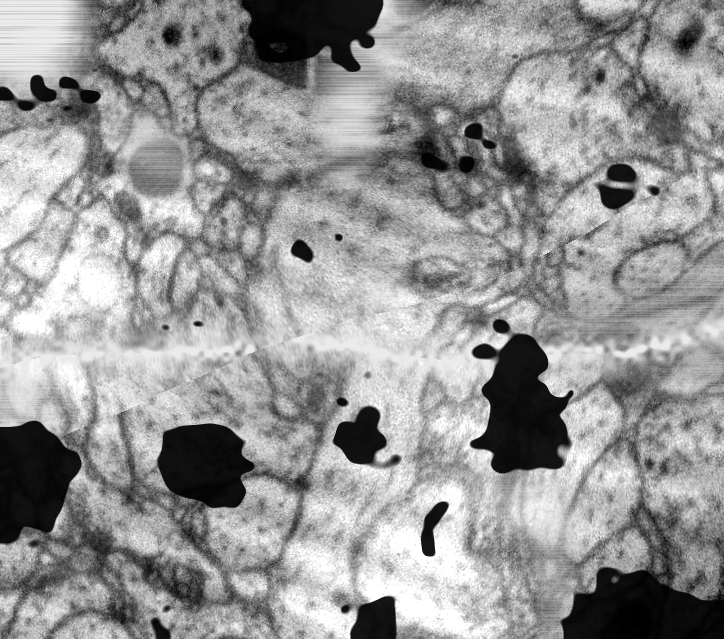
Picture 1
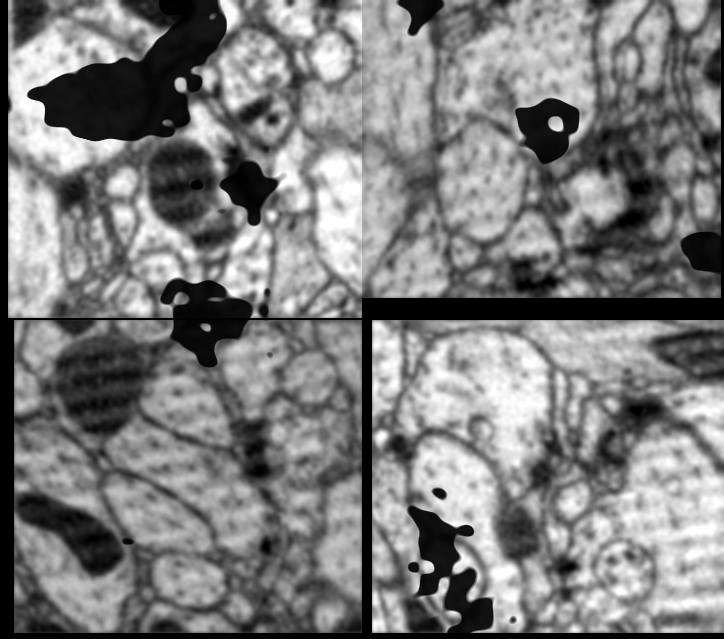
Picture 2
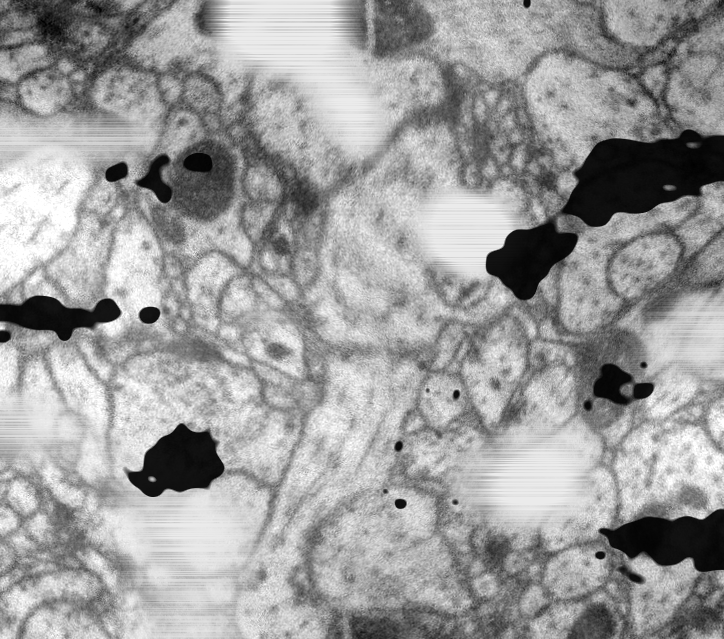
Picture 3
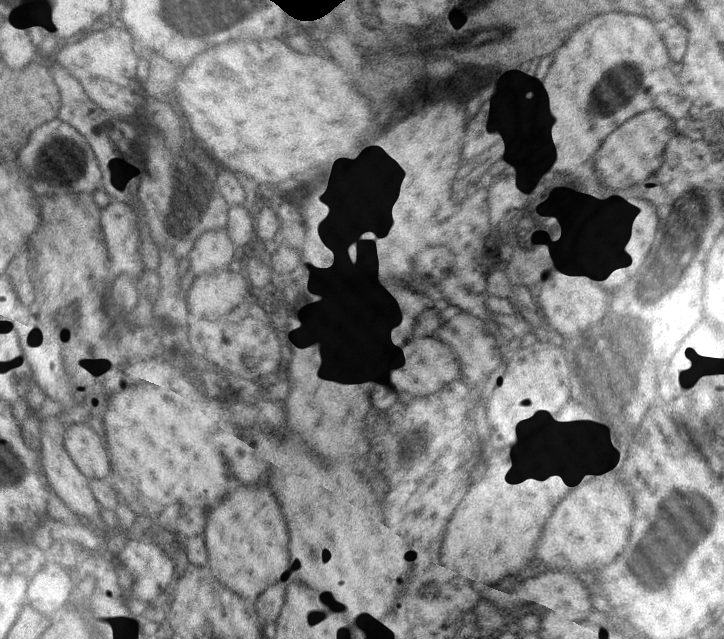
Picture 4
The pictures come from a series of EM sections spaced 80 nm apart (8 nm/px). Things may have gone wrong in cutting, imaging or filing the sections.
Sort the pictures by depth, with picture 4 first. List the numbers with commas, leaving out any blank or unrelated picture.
4, 2, 3, 1

